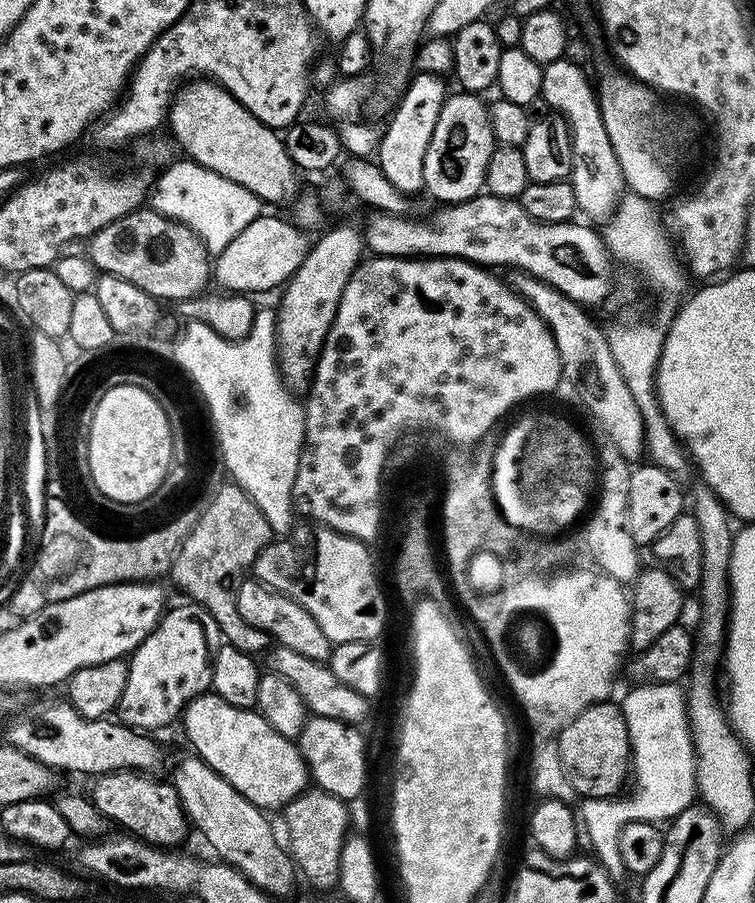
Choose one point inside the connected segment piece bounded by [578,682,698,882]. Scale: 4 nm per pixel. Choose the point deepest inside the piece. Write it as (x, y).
(663, 758)

